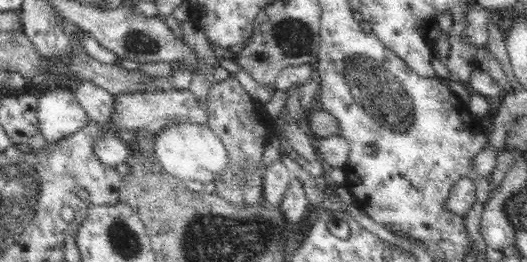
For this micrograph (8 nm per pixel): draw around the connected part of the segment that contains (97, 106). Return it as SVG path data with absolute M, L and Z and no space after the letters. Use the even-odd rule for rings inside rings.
M83 80L72 87L76 99L85 109L90 122L107 126L113 114L113 95L91 81Z

